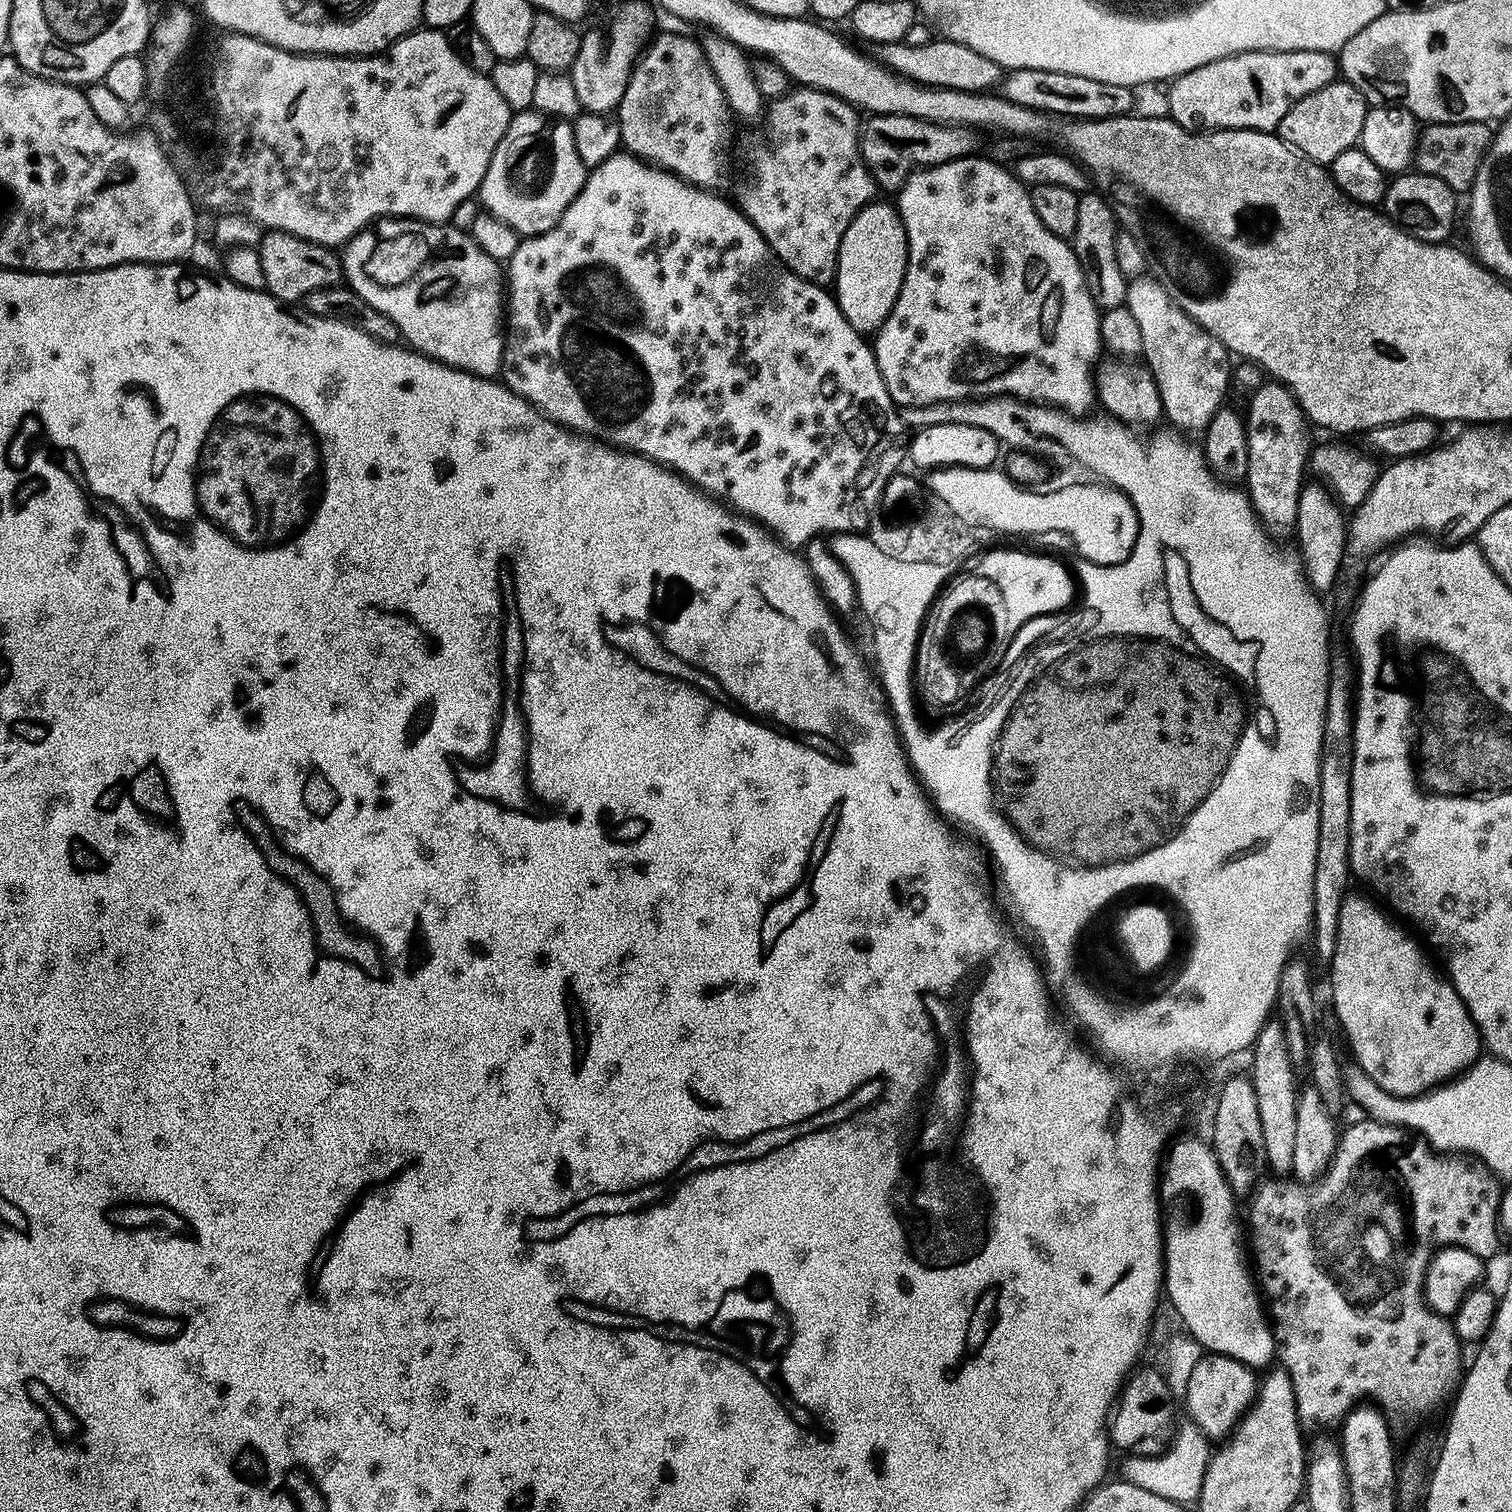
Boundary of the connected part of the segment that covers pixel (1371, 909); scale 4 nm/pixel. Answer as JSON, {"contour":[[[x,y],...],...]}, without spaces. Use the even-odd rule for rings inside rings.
{"contour":[[[1355,894],[1345,896],[1342,902],[1342,910],[1338,918],[1338,942],[1336,943],[1334,958],[1330,965],[1331,972],[1332,1004],[1336,1007],[1336,1016],[1340,1019],[1341,1026],[1344,1027],[1344,1036],[1348,1039],[1349,1046],[1352,1047],[1351,1059],[1379,1088],[1386,1090],[1391,1096],[1411,1098],[1445,1083],[1446,1076],[1443,1076],[1440,1072],[1428,1072],[1428,1068],[1424,1064],[1464,1064],[1463,1066],[1471,1066],[1476,1063],[1478,1057],[1481,1055],[1482,1041],[1480,1039],[1480,1031],[1476,1029],[1476,1024],[1472,1020],[1467,1006],[1462,1002],[1462,998],[1456,992],[1456,988],[1451,980],[1445,978],[1441,973],[1440,977],[1432,969],[1432,964],[1424,957],[1423,950],[1398,925],[1391,924],[1370,901],[1363,900],[1362,897],[1355,896]]]}

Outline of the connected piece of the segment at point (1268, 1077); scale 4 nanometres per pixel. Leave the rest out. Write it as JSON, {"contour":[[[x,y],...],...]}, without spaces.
{"contour":[[[1269,1020],[1256,1036],[1250,1050],[1252,1055],[1252,1072],[1250,1079],[1258,1100],[1259,1122],[1263,1132],[1264,1156],[1266,1162],[1278,1172],[1286,1174],[1291,1171],[1294,1138],[1296,1137],[1296,1101],[1298,1086],[1294,1084],[1294,1070],[1290,1058],[1292,1052],[1285,1040],[1284,1027],[1278,1020]]]}

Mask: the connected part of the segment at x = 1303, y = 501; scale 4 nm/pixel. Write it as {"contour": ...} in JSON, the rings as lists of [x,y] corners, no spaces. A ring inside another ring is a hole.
{"contour":[[[1305,483],[1298,498],[1298,514],[1294,537],[1300,543],[1298,559],[1304,570],[1309,588],[1317,594],[1325,594],[1336,584],[1340,563],[1344,560],[1344,516],[1339,504],[1323,483]],[[1344,515],[1344,516],[1343,516]]]}

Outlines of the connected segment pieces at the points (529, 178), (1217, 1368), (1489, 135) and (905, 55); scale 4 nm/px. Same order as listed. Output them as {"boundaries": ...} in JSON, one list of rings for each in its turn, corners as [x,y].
{"boundaries":[[[[535,110],[517,111],[508,124],[506,134],[502,134],[490,158],[490,166],[486,170],[484,181],[480,184],[478,200],[485,204],[483,207],[487,214],[511,227],[521,237],[541,236],[544,232],[550,231],[568,209],[568,203],[584,189],[586,165],[579,158],[577,140],[574,136],[570,137],[570,144],[566,148],[564,138],[556,136],[558,128],[564,123],[563,119],[549,118]]],[[[1206,1352],[1195,1363],[1187,1382],[1187,1390],[1182,1393],[1182,1400],[1186,1402],[1189,1414],[1187,1417],[1193,1423],[1203,1425],[1206,1423],[1204,1420],[1216,1421],[1211,1428],[1209,1426],[1209,1433],[1225,1435],[1229,1424],[1235,1423],[1237,1418],[1248,1410],[1252,1401],[1255,1400],[1257,1391],[1257,1375],[1248,1365],[1238,1362],[1237,1359],[1230,1358],[1228,1355]]],[[[1467,120],[1461,124],[1425,123],[1416,138],[1415,167],[1421,172],[1442,178],[1442,182],[1453,190],[1471,189],[1476,170],[1492,147],[1494,132],[1488,128],[1491,127],[1482,120]]],[[[930,38],[922,46],[909,46],[907,42],[888,46],[882,57],[883,63],[898,76],[904,76],[925,88],[952,88],[955,92],[987,93],[1001,83],[1002,69],[990,58],[982,58],[974,50],[947,38]]]]}

